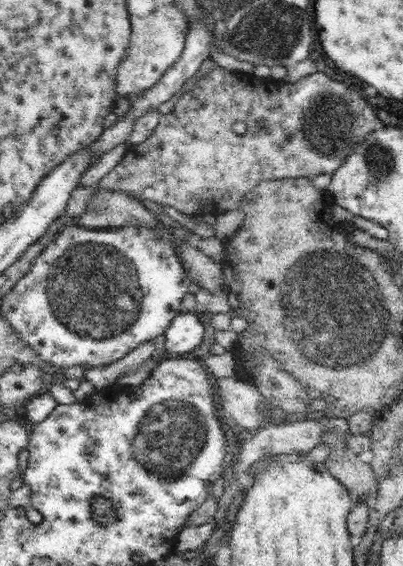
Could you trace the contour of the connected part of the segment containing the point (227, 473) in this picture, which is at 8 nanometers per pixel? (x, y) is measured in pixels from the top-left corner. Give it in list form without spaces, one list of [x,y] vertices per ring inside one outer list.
[[[320,416],[320,420],[312,420],[312,418],[308,418],[308,420],[302,418],[300,420],[300,418],[296,418],[296,420],[288,420],[286,424],[276,424],[276,426],[274,424],[266,424],[264,428],[260,428],[260,430],[254,432],[254,438],[244,440],[244,444],[238,446],[240,450],[236,452],[236,456],[230,462],[230,466],[222,474],[224,488],[228,488],[232,482],[236,482],[240,478],[240,474],[248,472],[254,464],[258,464],[262,460],[262,456],[276,456],[276,454],[286,454],[288,456],[288,454],[294,454],[294,452],[310,454],[312,448],[316,448],[316,446],[322,444],[322,438],[320,438],[322,430],[332,430],[332,428],[338,428],[340,434],[344,434],[344,436],[350,430],[346,418],[334,418],[334,416],[332,418]]]

